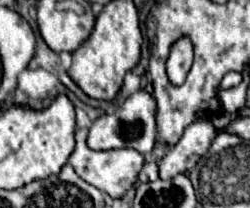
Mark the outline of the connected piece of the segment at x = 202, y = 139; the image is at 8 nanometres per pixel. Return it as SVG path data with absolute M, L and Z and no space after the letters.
M209 120L193 122L183 132L181 140L167 150L167 154L159 160L159 178L169 180L175 174L183 174L195 168L199 158L209 150L211 138L215 138L217 130Z

